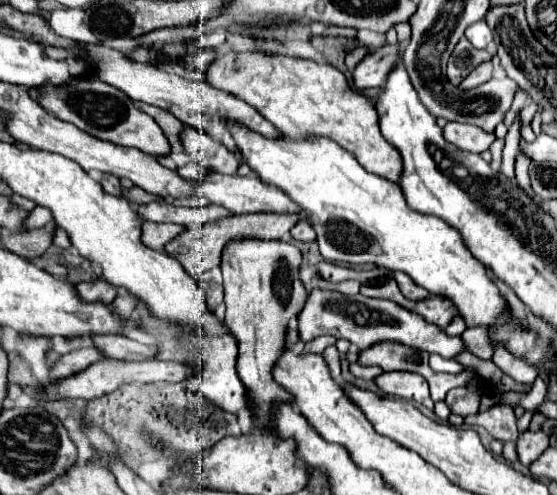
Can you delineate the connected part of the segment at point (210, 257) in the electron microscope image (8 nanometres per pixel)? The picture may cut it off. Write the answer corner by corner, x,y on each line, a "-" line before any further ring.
241,213
229,215
225,219
217,219
213,223
205,223
205,227
193,231
185,229
173,241
165,245
165,253
177,257
177,261
185,267
185,271
193,277
203,275
205,271
217,267
221,263
221,249
233,237
257,237
257,239
281,239
297,221
301,213

